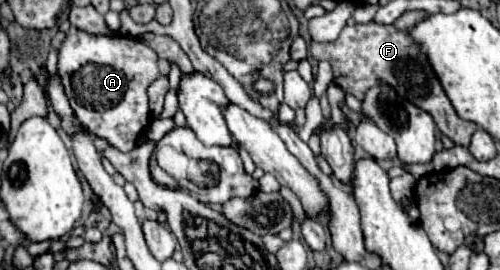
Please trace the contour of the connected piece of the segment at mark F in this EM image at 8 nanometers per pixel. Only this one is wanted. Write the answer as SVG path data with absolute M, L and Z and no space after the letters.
M374 20L366 24L354 24L354 26L346 26L340 32L338 40L334 42L328 42L328 44L312 42L310 50L316 60L328 60L332 64L334 84L340 86L346 94L352 94L358 100L362 100L366 96L366 90L370 90L370 86L384 82L390 88L394 88L402 98L416 104L420 110L426 110L434 118L438 130L444 136L448 136L454 144L460 144L460 146L470 144L470 138L478 126L474 122L458 118L426 54L412 40L408 28L398 30L394 24L382 26Z

